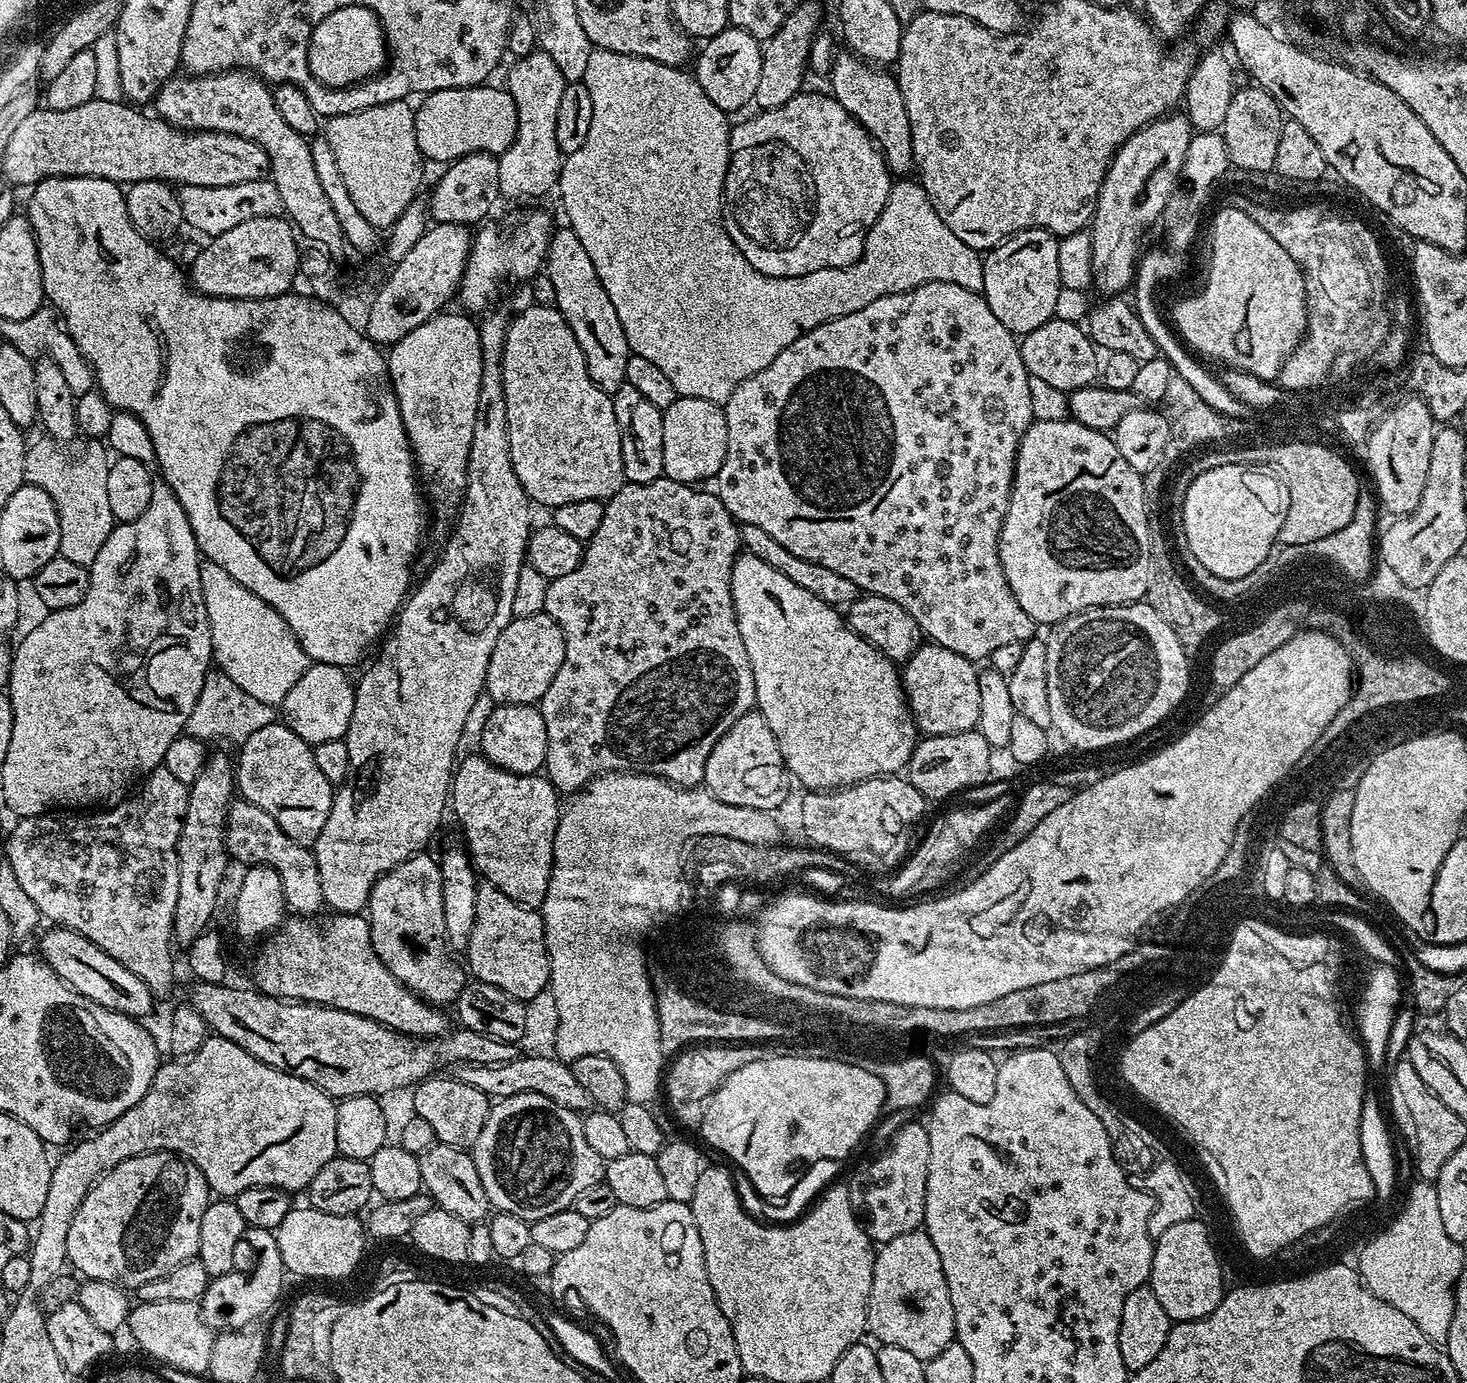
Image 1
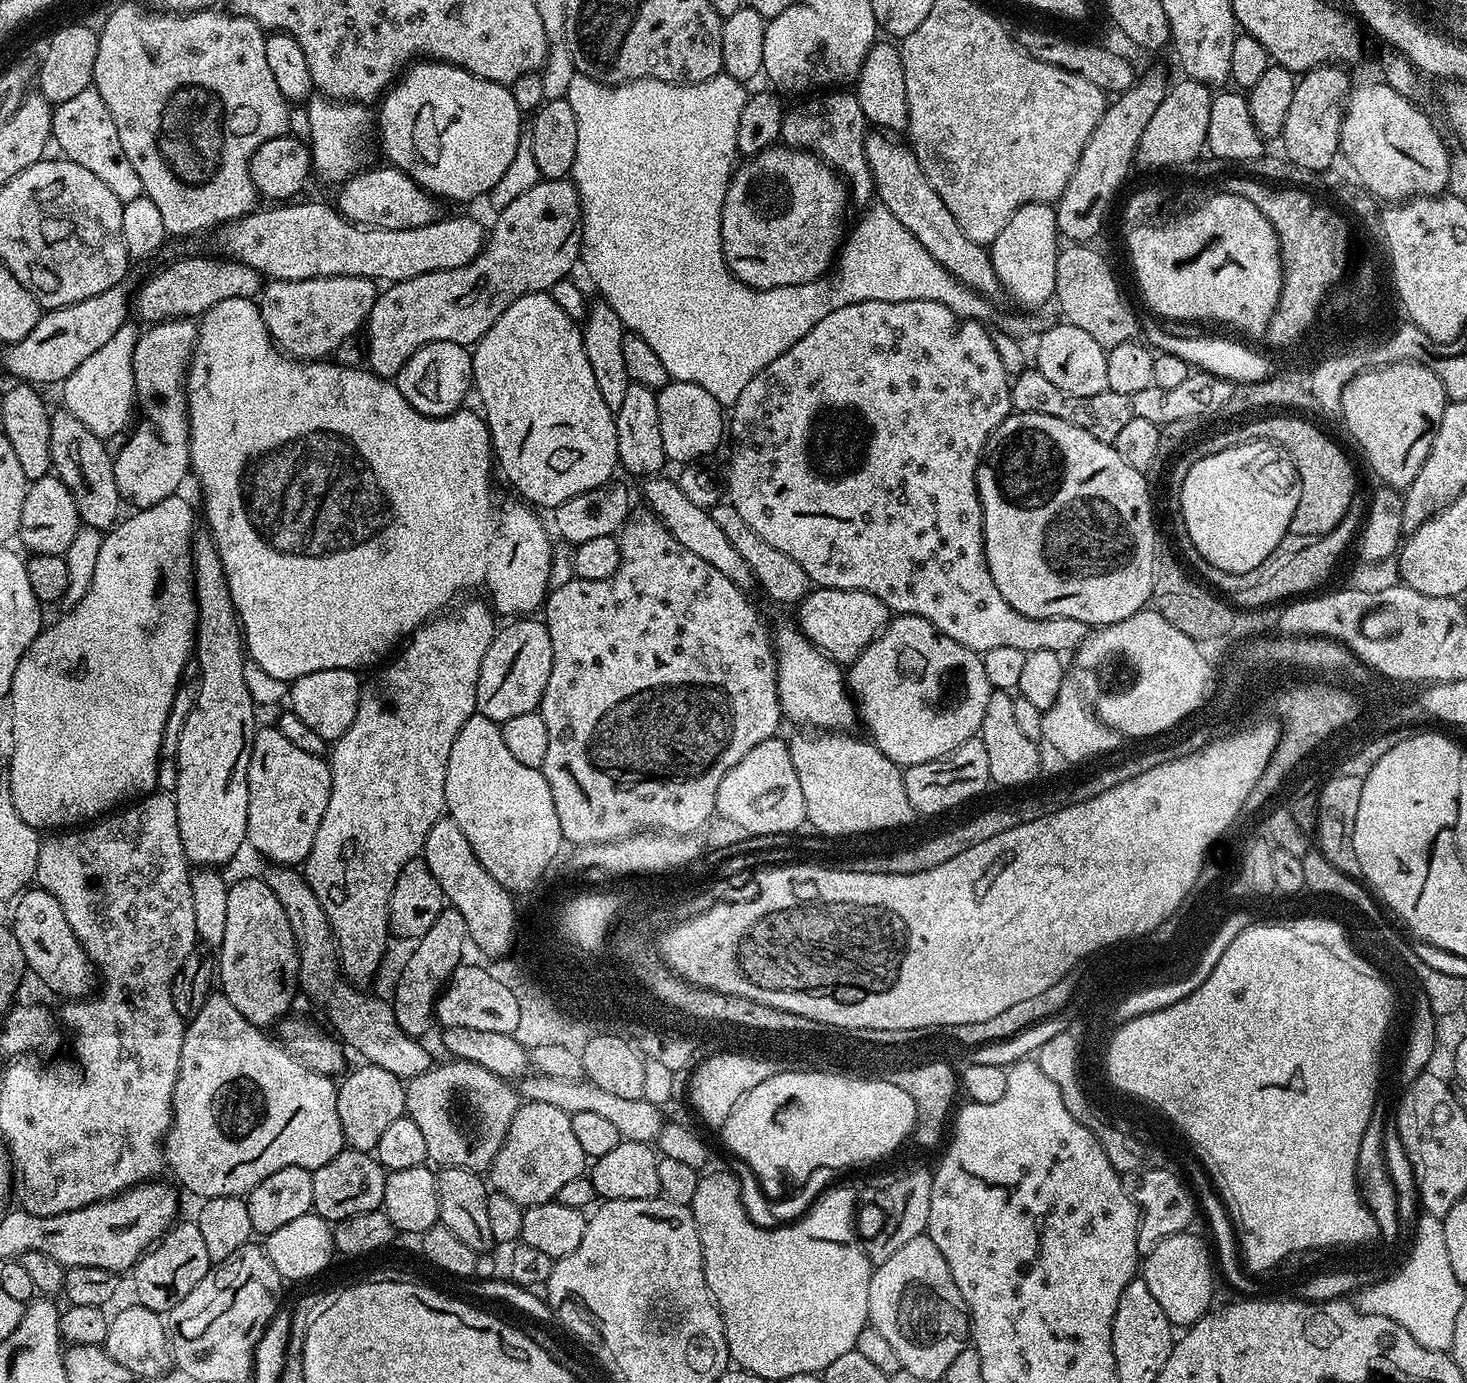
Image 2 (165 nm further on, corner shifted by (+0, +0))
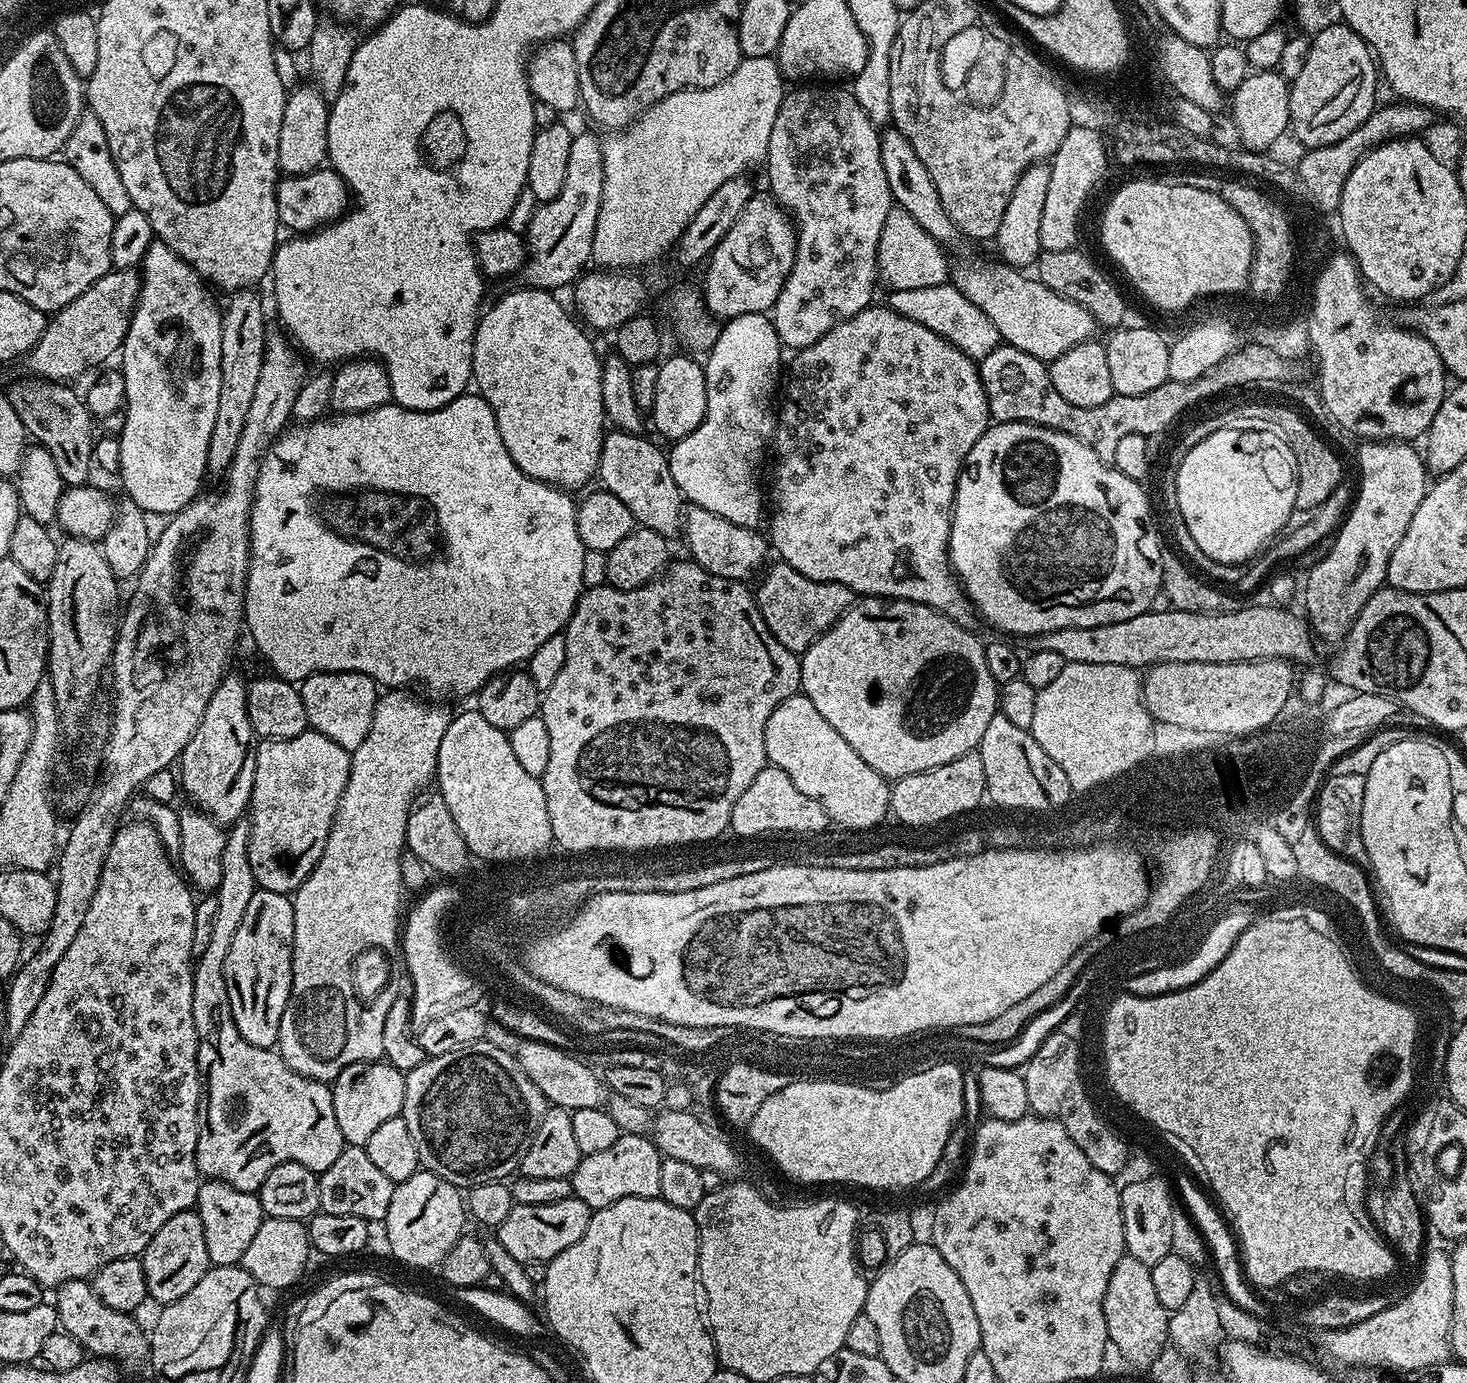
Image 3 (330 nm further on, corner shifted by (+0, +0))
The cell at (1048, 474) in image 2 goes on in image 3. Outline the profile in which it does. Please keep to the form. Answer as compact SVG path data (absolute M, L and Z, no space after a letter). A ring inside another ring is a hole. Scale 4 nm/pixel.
M1021 420L1005 424L996 422L985 430L978 442L974 442L958 474L952 503L952 525L948 535L948 561L979 619L993 624L1000 631L997 633L1031 638L1050 630L1062 630L1066 626L1106 626L1110 622L1126 622L1126 618L1138 618L1138 614L1149 611L1155 596L1162 591L1163 568L1160 567L1160 557L1165 554L1165 549L1160 546L1161 533L1152 529L1152 513L1145 485L1141 481L1126 478L1126 474L1119 472L1115 466L1104 464L1102 458L1098 458L1090 446L1078 442L1078 438L1059 432L1056 428L1043 428Z

